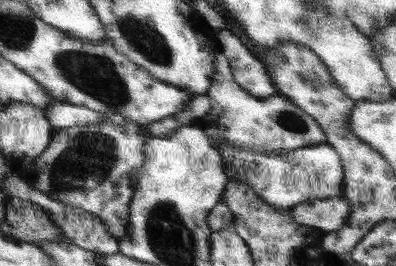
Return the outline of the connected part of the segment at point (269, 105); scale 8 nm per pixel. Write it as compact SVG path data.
M219 49L214 52L216 73L207 91L211 107L206 117L202 117L198 123L210 137L216 151L220 151L224 142L266 154L326 143L326 134L311 115L285 96L259 98L250 95L234 81L228 59Z

